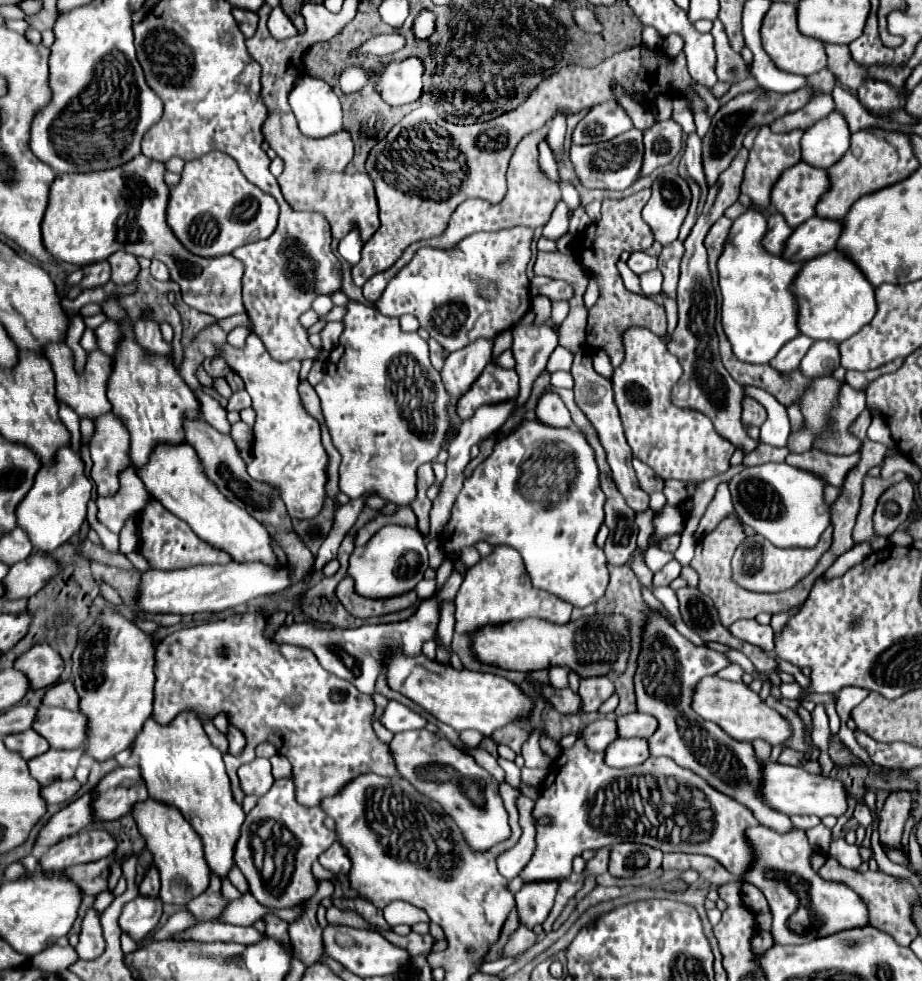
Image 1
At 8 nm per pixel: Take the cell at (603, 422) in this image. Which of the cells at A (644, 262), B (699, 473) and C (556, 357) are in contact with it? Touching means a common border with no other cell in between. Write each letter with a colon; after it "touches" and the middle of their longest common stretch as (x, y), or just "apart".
A: apart
B: touches (620, 418)
C: touches (572, 362)

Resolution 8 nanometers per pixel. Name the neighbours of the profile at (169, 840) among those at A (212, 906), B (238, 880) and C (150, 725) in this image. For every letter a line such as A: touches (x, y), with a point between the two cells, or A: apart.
A: touches (201, 892)
B: apart
C: touches (189, 825)

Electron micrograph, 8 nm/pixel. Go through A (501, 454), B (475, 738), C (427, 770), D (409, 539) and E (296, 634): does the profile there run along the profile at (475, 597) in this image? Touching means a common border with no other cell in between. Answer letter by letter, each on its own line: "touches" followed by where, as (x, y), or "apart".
A: touches (530, 575)
B: apart
C: apart
D: apart
E: touches (459, 588)

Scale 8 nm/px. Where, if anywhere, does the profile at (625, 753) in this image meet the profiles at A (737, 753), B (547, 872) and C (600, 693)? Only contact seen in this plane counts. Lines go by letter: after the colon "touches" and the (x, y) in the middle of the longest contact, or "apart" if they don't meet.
A: touches (648, 747)
B: touches (621, 768)
C: apart

